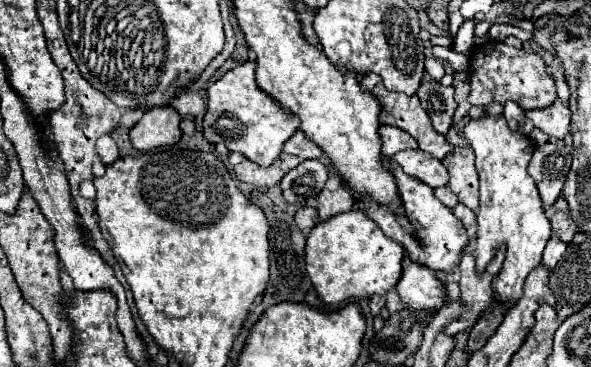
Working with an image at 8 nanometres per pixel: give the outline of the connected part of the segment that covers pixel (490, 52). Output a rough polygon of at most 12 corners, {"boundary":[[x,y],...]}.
{"boundary":[[486,40],[470,54],[468,102],[546,108],[544,60]]}

